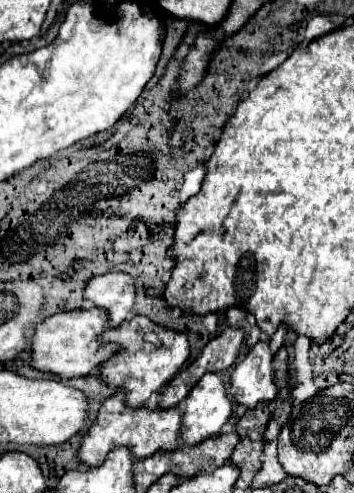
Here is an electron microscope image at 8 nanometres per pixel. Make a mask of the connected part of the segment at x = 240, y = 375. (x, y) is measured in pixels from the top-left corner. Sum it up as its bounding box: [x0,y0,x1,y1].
[230,340,276,408]

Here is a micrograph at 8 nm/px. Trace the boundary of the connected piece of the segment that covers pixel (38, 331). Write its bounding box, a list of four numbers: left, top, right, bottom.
[30,308,118,378]

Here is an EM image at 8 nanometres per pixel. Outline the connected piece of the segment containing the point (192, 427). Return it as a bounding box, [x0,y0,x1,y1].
[178,374,232,446]

